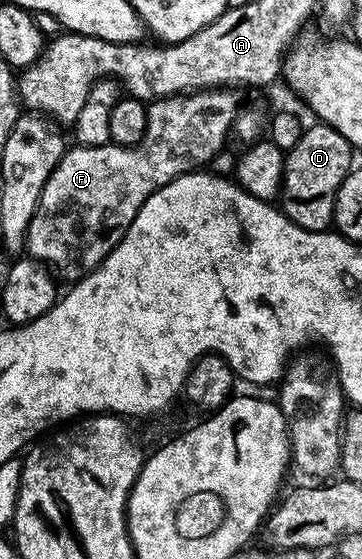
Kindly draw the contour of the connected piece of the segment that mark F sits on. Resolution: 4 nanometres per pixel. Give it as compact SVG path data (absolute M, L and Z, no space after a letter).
M211 89L156 99L146 109L148 129L133 147L119 147L111 142L99 147L71 146L48 177L36 213L32 213L25 246L29 258L45 265L59 280L77 281L99 267L107 253L122 240L128 225L132 225L136 213L140 213L140 205L144 205L152 193L199 165L206 165L225 145L226 135L228 139L240 110L234 95L237 94L230 89Z

